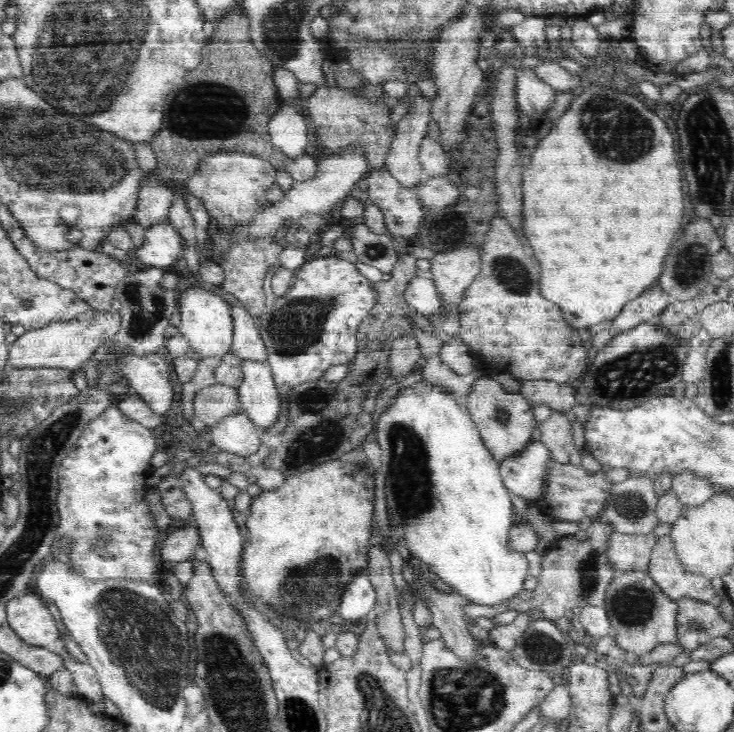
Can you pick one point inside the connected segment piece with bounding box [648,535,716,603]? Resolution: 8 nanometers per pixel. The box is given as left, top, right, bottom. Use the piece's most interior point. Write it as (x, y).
(675, 581)

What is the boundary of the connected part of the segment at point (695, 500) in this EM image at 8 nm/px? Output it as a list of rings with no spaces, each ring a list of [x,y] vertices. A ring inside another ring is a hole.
[[[687,471],[673,478],[671,492],[678,497],[683,506],[700,506],[708,502],[717,490],[707,478],[696,477],[694,473]]]

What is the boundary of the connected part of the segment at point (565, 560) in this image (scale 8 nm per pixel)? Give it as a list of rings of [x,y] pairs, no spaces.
[[[596,517],[588,529],[557,538],[552,548],[542,557],[537,586],[532,592],[522,592],[516,598],[493,608],[467,602],[464,606],[466,617],[474,620],[478,617],[494,619],[507,610],[515,610],[520,614],[535,610],[538,615],[555,622],[562,614],[576,611],[578,606],[603,608],[608,587],[616,572],[605,555],[612,533],[613,527],[604,520],[598,521]]]

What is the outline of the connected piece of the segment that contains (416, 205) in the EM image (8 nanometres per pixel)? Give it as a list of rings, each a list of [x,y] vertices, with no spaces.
[[[386,167],[369,171],[369,197],[363,203],[375,204],[380,208],[386,234],[414,240],[427,210],[419,201],[414,187],[402,186]]]

